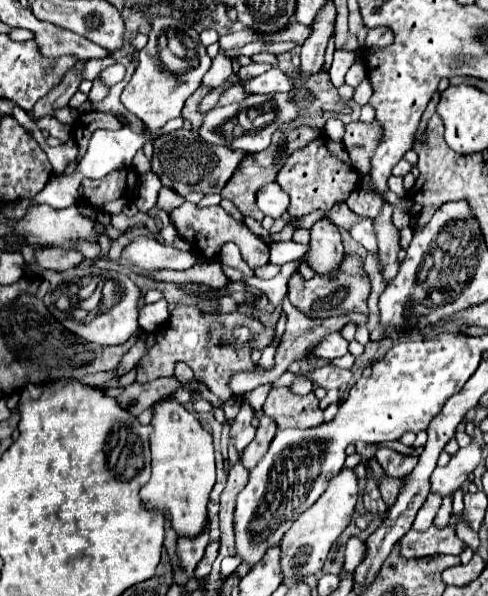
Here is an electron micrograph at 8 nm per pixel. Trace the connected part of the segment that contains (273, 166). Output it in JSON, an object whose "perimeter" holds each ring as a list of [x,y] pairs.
{"perimeter":[[[309,126],[277,130],[277,132],[273,134],[273,140],[271,140],[271,144],[267,146],[267,150],[257,152],[257,154],[251,154],[249,158],[245,158],[245,160],[239,164],[239,170],[231,176],[231,182],[227,182],[227,186],[221,190],[221,196],[225,196],[227,200],[231,200],[231,202],[239,208],[239,212],[241,212],[243,216],[251,216],[251,218],[255,218],[255,220],[261,222],[261,220],[263,220],[263,214],[261,214],[261,210],[259,210],[257,204],[255,204],[255,192],[257,192],[263,184],[273,182],[275,176],[277,176],[277,172],[279,172],[279,166],[283,166],[283,162],[285,162],[295,150],[301,150],[307,142],[315,140],[317,136],[319,136],[319,130],[309,128]]]}

